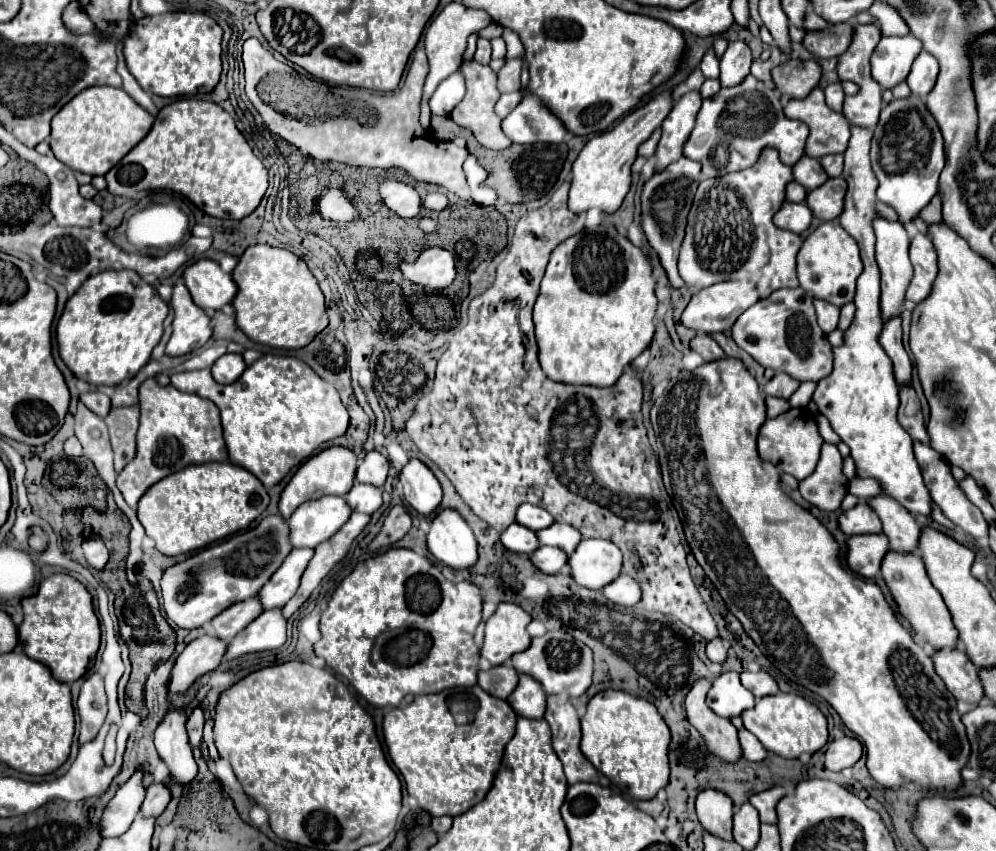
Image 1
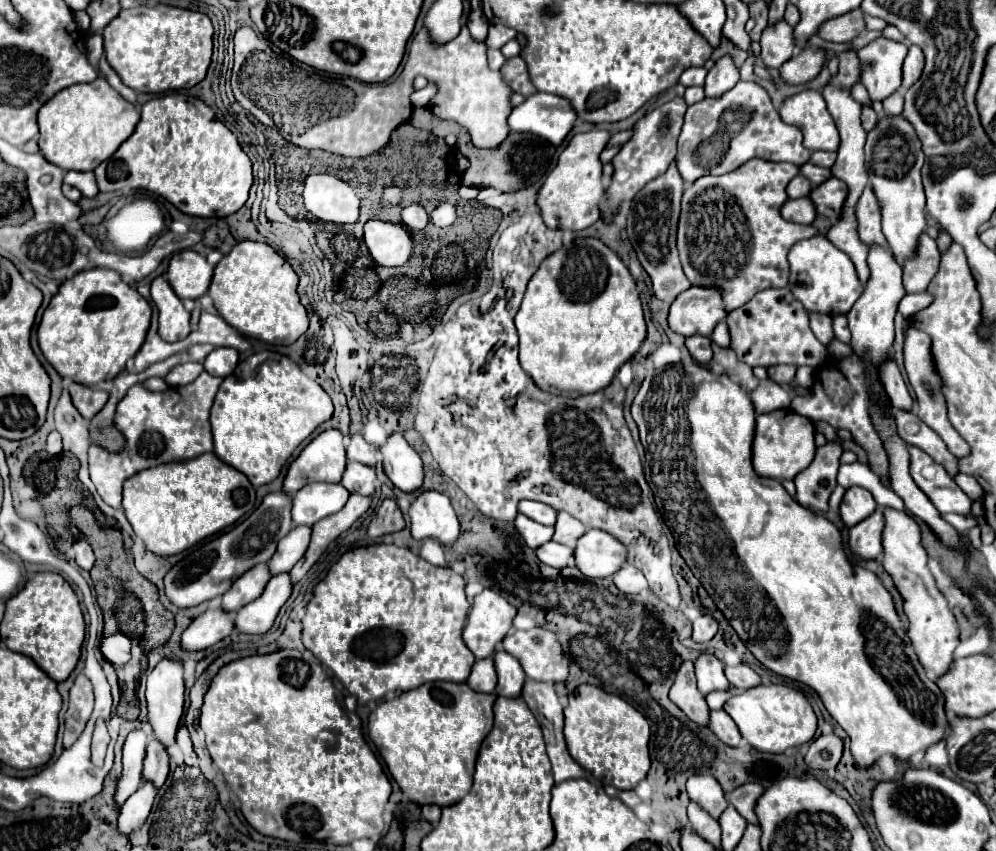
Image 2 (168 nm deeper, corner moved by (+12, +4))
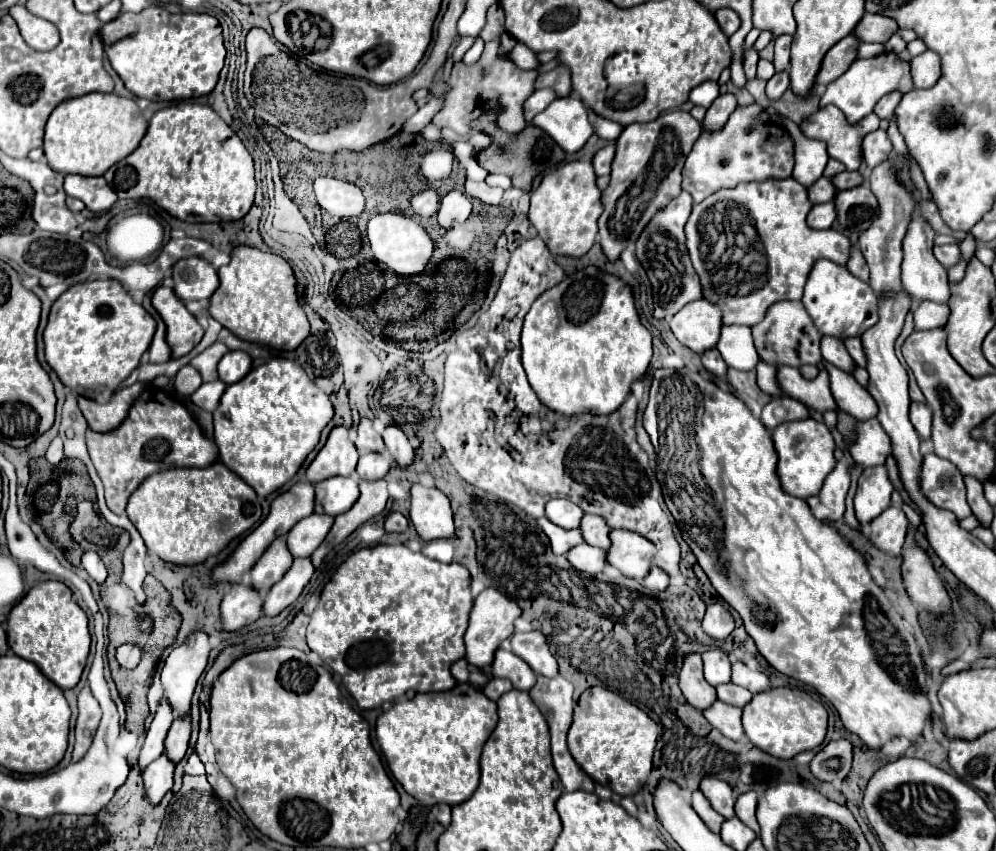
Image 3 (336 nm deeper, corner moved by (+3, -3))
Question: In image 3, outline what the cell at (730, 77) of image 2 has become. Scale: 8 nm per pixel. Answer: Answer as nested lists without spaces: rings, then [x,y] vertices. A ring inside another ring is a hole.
[[[723,93],[719,95],[713,105],[707,109],[707,115],[705,115],[705,121],[703,121],[703,127],[705,129],[719,129],[727,117],[733,113],[733,109],[737,107],[737,97],[733,93]]]

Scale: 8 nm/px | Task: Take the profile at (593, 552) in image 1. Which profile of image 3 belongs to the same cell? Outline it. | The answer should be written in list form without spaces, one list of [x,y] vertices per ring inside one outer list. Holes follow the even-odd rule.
[[[613,529],[609,533],[611,547],[607,549],[607,563],[619,569],[625,577],[641,579],[649,573],[653,557],[657,553],[651,541],[645,541],[641,535],[625,529]]]

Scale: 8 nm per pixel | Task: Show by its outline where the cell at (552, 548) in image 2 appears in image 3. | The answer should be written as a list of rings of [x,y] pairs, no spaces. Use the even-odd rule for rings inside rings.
[[[585,543],[575,545],[567,553],[567,559],[573,569],[583,571],[583,573],[591,573],[591,575],[599,573],[605,567],[605,551],[591,547],[591,545],[585,545]]]

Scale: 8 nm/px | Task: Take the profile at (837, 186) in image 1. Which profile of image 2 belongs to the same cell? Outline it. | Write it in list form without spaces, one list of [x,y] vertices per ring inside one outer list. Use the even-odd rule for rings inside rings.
[[[830,178],[810,192],[810,198],[812,198],[818,214],[822,214],[830,220],[840,218],[846,196],[848,196],[848,186],[846,186],[846,182],[842,182],[838,178]]]

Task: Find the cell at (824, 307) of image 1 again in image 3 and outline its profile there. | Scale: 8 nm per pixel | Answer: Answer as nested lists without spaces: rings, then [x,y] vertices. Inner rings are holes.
[[[829,335],[823,337],[821,339],[821,353],[823,353],[823,359],[829,361],[831,365],[835,365],[835,367],[839,367],[839,369],[843,369],[847,373],[853,371],[855,363],[849,357],[849,353],[847,353],[847,349],[845,349],[845,345],[843,345],[841,339],[829,337]]]

